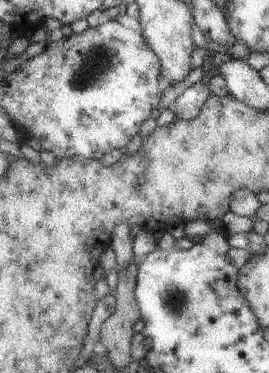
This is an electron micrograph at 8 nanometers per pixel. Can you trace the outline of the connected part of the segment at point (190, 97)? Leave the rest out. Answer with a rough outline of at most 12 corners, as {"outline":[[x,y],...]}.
{"outline":[[201,80],[182,90],[169,111],[176,120],[199,116],[210,94]]}

